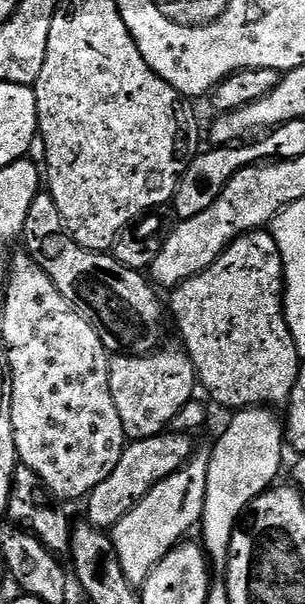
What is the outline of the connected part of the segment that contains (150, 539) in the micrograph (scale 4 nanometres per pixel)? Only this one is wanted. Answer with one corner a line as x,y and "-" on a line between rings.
193,454
179,471
154,485
154,489
150,489
150,493
146,493
146,497
142,497
142,501
131,507
111,528
110,536
116,546
122,572
134,588
143,588
148,574
187,536
184,534
191,527
193,530
199,524
204,516
207,476
208,455

